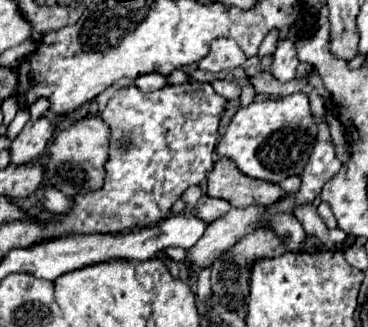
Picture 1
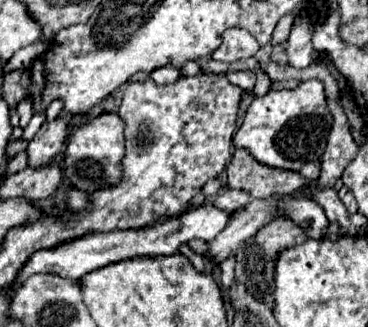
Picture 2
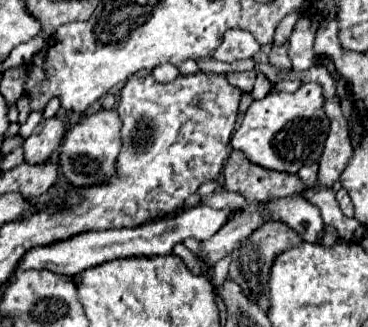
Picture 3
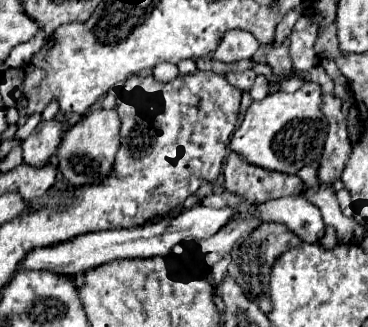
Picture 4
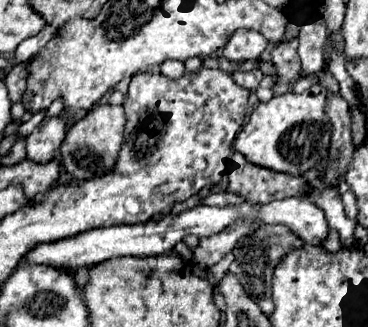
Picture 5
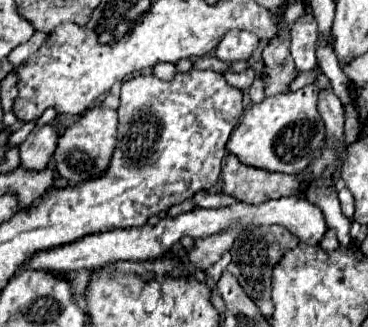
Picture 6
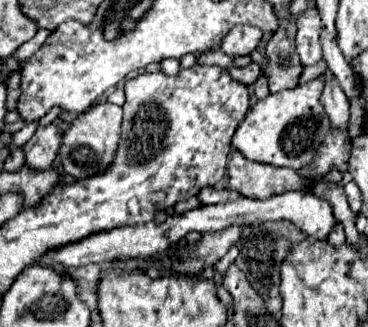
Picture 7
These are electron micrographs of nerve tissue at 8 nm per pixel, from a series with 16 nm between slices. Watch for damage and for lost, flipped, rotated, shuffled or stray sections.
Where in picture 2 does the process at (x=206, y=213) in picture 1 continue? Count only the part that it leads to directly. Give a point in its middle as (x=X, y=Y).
(x=232, y=199)

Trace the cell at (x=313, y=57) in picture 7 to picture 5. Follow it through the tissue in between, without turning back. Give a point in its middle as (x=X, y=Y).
(x=312, y=37)

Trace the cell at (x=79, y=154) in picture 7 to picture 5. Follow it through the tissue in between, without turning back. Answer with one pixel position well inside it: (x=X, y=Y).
(x=90, y=148)

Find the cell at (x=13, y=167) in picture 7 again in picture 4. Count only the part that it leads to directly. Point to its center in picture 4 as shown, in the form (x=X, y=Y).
(x=11, y=162)

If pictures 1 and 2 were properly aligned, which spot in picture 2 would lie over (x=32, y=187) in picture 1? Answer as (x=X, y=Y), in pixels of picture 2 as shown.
(x=52, y=186)

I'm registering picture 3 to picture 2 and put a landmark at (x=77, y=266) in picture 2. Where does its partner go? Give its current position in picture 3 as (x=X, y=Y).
(x=72, y=262)

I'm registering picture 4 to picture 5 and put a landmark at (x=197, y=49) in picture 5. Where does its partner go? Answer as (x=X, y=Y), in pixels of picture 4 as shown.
(x=189, y=51)

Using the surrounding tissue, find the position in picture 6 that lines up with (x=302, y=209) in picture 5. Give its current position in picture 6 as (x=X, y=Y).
(x=298, y=208)

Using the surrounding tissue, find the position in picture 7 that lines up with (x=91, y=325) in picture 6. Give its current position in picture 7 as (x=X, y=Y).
(x=99, y=322)

